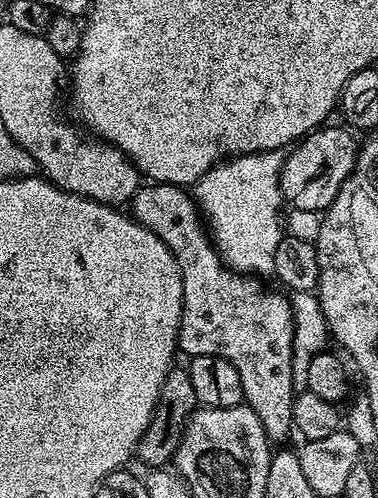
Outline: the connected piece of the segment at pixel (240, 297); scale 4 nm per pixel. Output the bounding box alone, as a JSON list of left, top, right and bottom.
[131,183,295,441]

